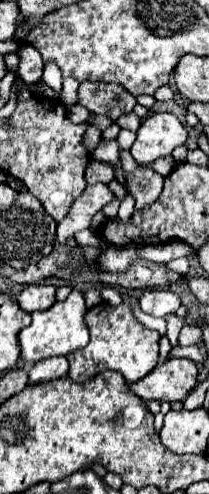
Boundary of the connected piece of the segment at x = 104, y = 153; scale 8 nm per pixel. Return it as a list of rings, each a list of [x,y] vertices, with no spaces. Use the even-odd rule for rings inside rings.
[[[116,141],[100,143],[92,157],[100,159],[100,161],[106,161],[106,163],[112,163],[112,165],[116,167],[116,173],[114,173],[116,179],[126,187],[126,183],[124,183],[124,175],[122,175],[122,167],[120,167],[120,153],[118,153],[118,145],[116,145]]]

